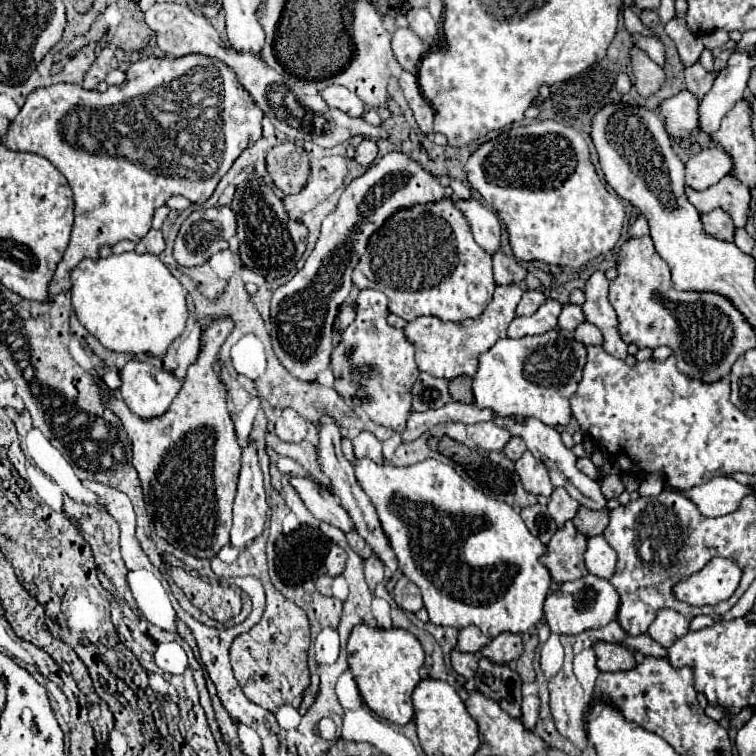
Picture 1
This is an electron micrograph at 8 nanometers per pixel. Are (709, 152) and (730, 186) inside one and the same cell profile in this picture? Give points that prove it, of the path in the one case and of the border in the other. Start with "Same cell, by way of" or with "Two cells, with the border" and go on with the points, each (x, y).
Two cells, with the border (685, 186), (691, 187), (694, 191), (702, 192), (717, 185), (726, 175), (730, 174)

